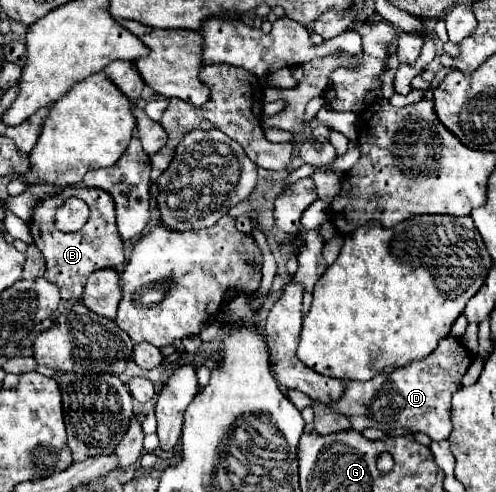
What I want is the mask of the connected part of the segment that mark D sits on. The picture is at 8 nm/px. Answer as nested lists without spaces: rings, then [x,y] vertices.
[[[446,337],[440,341],[436,351],[422,361],[412,361],[398,369],[398,385],[394,385],[392,375],[380,373],[370,381],[344,381],[346,391],[340,401],[332,403],[330,409],[340,411],[350,417],[352,429],[362,431],[366,427],[374,429],[408,429],[410,433],[424,433],[432,441],[442,441],[450,437],[450,397],[458,391],[464,373],[474,361],[472,353],[458,341],[458,337]]]

